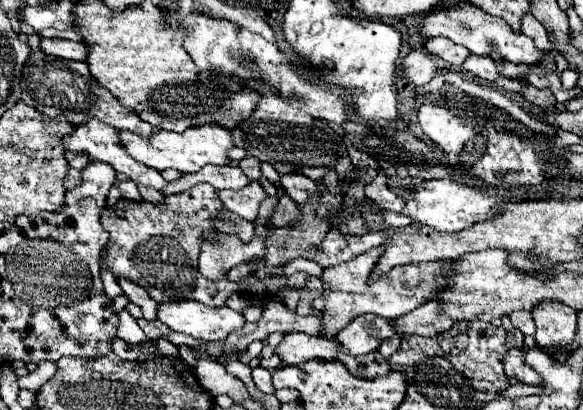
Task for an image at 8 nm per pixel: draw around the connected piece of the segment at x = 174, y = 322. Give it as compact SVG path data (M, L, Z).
M196 300L158 304L158 320L174 332L200 340L222 340L246 322L240 312L230 310L228 306L208 308Z

